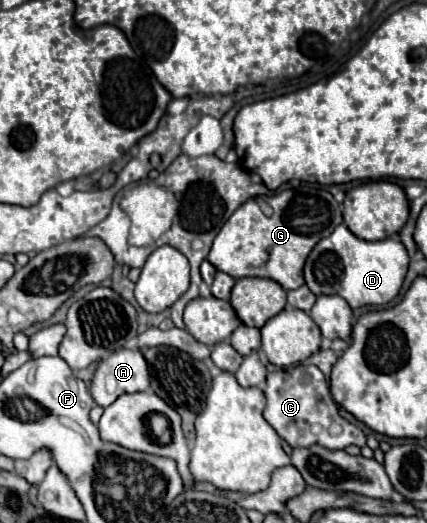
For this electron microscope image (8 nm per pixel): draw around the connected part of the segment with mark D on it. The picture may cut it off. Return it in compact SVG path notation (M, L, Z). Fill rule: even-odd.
M340 224L328 238L322 238L312 248L304 266L304 280L312 294L338 294L350 304L350 308L384 306L398 296L409 262L402 242L392 238L366 242L356 238L344 224Z

